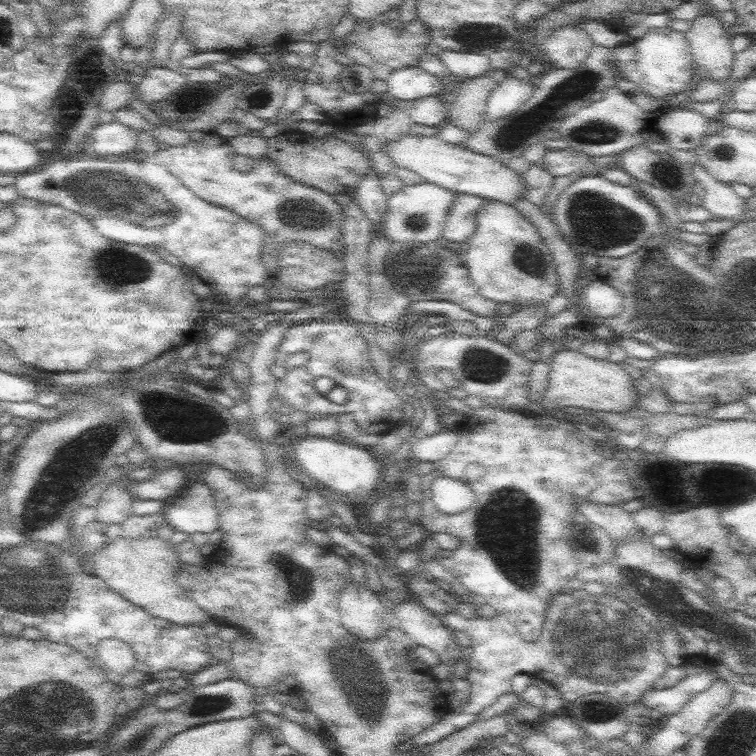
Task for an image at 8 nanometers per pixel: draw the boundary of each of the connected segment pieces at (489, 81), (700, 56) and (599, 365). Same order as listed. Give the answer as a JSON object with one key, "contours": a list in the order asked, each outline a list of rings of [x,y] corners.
{"contours":[[[[487,75],[466,79],[448,105],[449,114],[446,121],[474,133],[478,124],[486,120],[486,105],[498,83]]],[[[712,12],[697,16],[687,38],[696,66],[702,66],[708,72],[707,78],[720,84],[726,82],[732,74],[736,53],[732,50],[734,36],[727,31],[720,15]]],[[[559,347],[549,365],[548,387],[542,398],[543,408],[548,412],[570,407],[626,414],[640,398],[634,386],[634,379],[628,375],[621,363],[615,364],[607,359],[596,360],[585,356],[582,351]]]]}

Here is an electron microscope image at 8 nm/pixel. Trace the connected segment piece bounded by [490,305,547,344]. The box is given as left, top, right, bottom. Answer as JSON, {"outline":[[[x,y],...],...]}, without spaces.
{"outline":[[[547,305],[518,307],[510,316],[501,318],[502,325],[504,325],[502,331],[492,330],[490,334],[502,343],[510,344],[516,333],[534,331],[540,326],[545,319],[546,307]]]}

